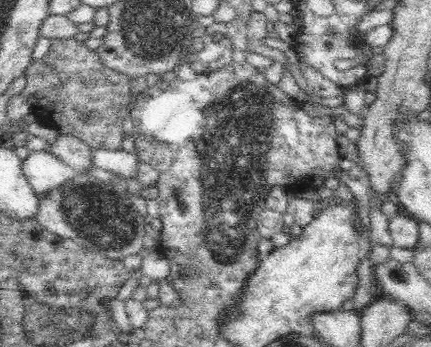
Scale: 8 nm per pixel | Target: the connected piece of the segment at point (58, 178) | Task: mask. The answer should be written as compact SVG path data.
M30 150L28 157L22 160L22 170L38 196L62 187L66 181L72 181L77 174L50 151Z

